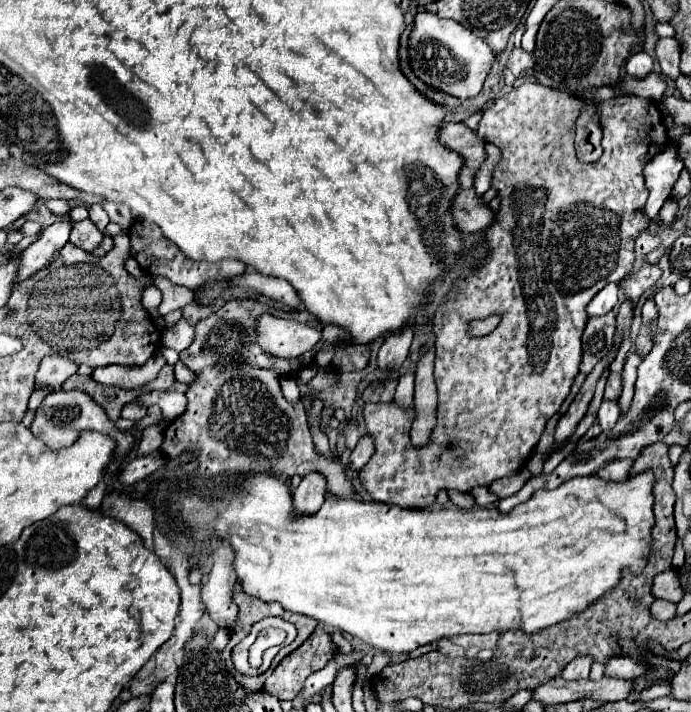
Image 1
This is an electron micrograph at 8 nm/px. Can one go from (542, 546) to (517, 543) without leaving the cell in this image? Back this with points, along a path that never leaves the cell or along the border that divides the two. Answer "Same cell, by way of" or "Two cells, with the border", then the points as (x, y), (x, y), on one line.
Same cell, by way of (529, 544)

